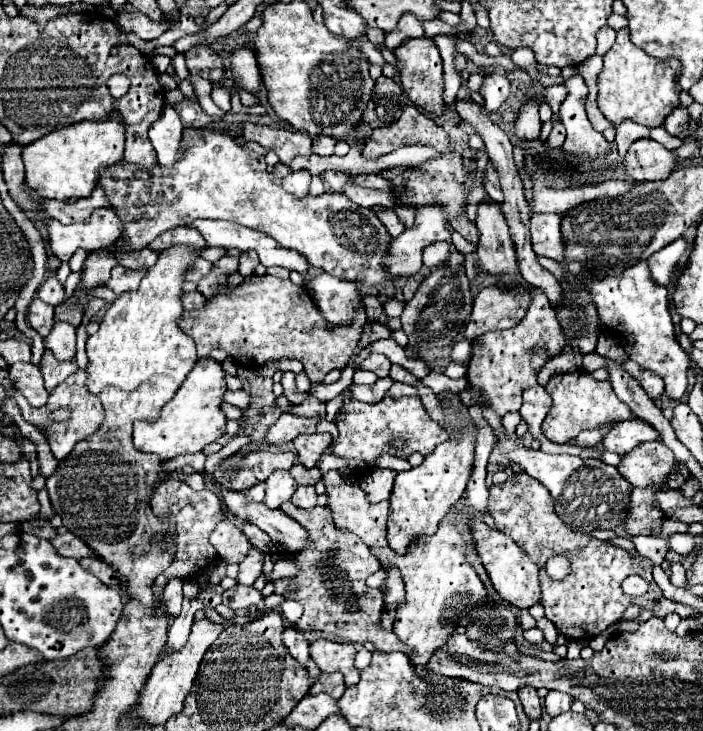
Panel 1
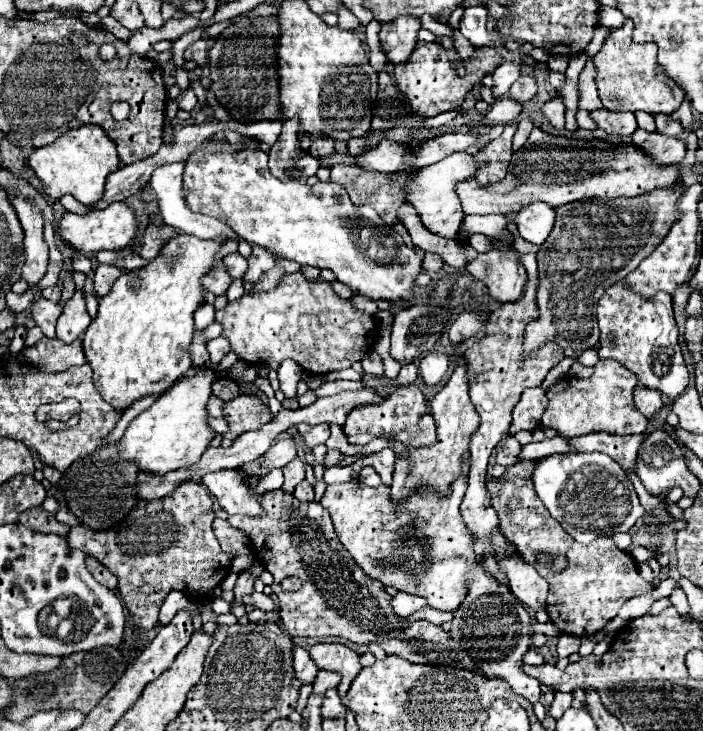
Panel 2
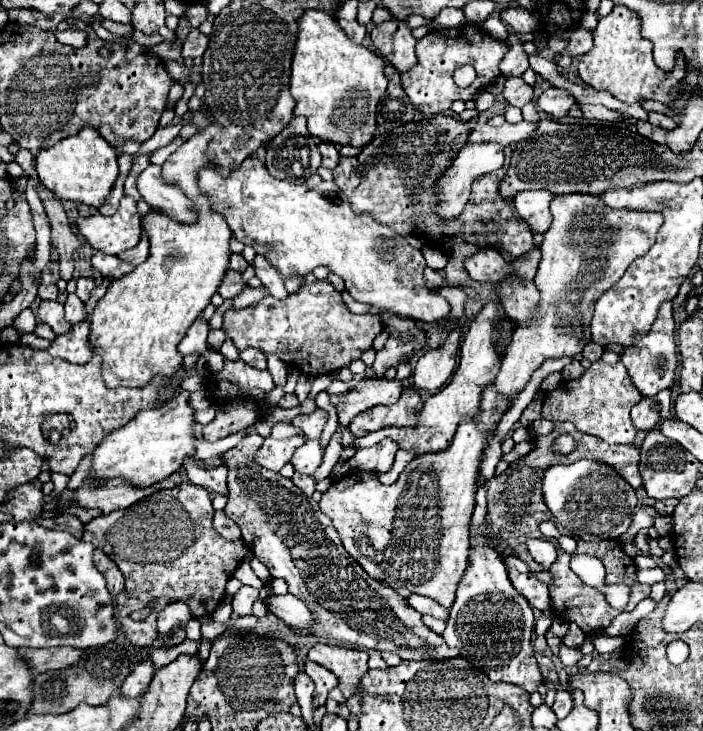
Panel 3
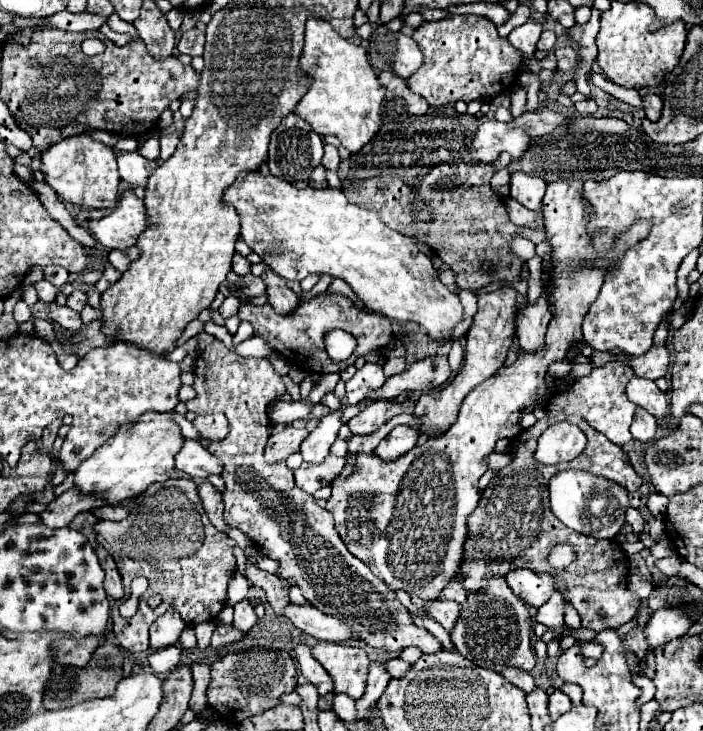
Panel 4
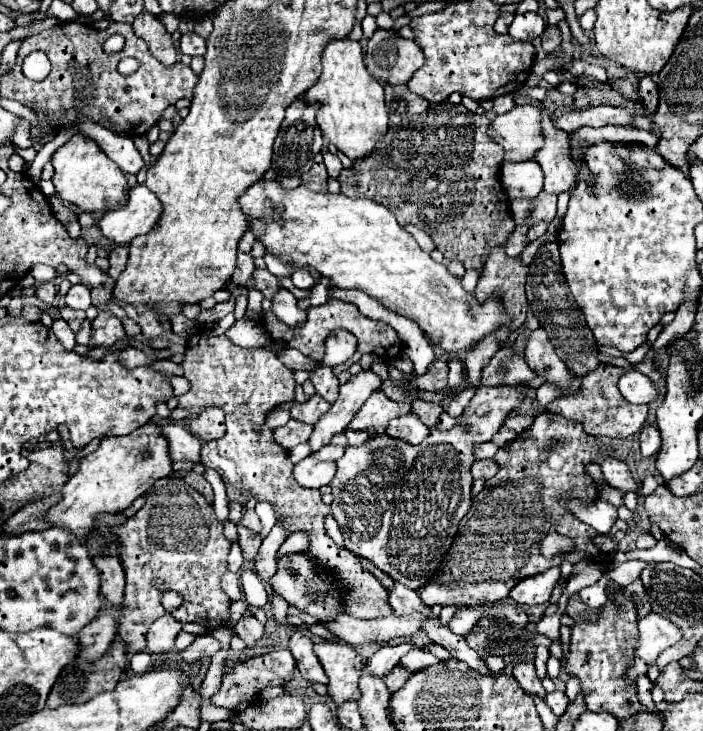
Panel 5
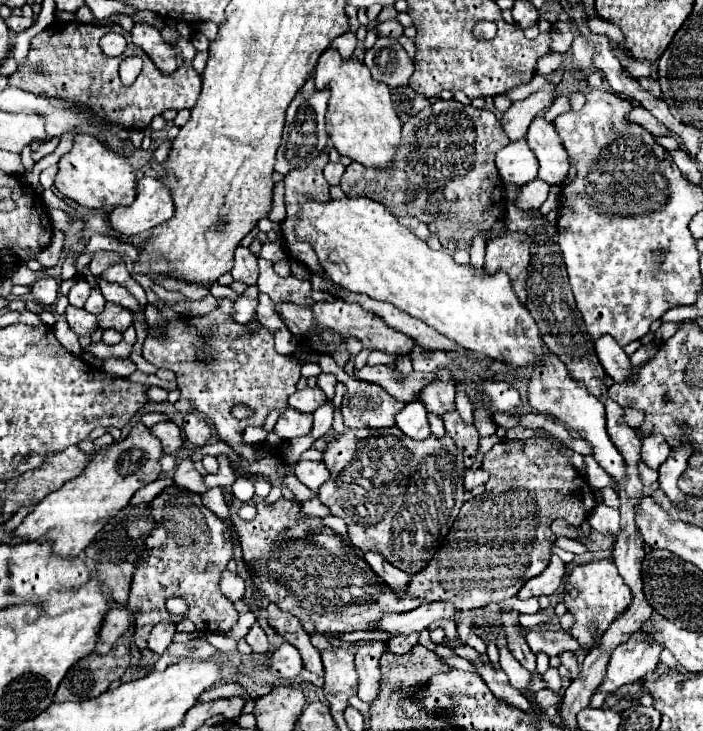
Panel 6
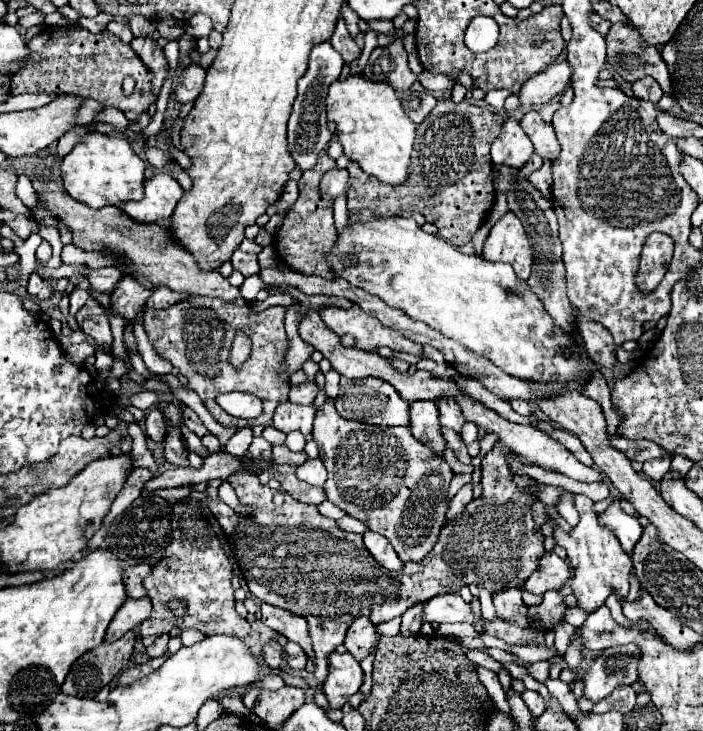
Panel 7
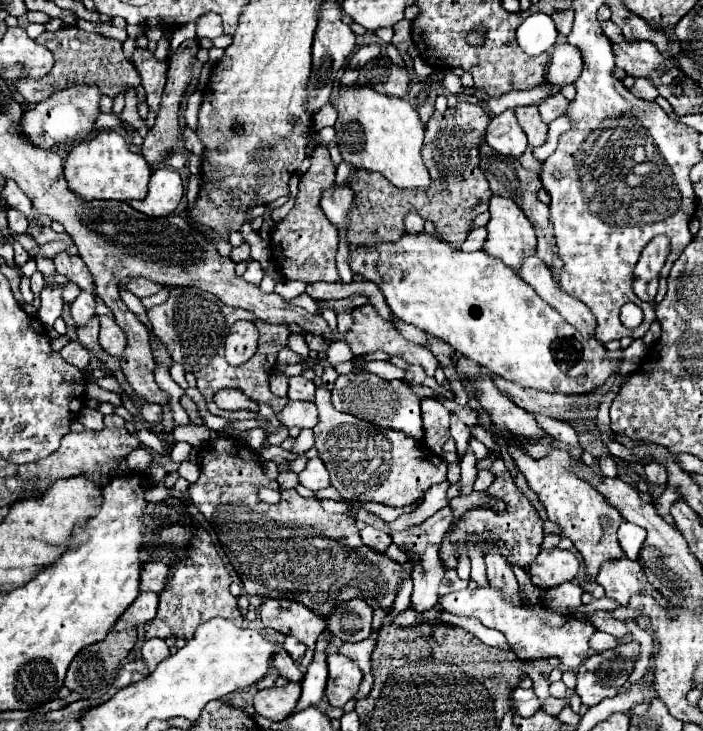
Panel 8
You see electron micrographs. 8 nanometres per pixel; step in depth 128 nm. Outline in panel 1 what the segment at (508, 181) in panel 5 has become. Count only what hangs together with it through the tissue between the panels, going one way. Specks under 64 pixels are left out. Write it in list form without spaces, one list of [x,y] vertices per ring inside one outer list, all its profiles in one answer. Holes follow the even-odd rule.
[[[532,214],[530,232],[532,232],[532,246],[538,256],[546,256],[556,262],[566,262],[560,222],[562,216],[558,214]]]

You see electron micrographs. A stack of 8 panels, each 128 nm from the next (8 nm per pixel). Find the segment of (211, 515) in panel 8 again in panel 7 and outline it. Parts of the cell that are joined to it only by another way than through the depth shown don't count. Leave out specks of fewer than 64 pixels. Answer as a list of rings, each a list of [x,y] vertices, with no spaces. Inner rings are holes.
[[[502,442],[494,444],[494,448],[482,458],[484,494],[468,502],[466,508],[442,528],[436,546],[422,562],[404,564],[404,570],[400,574],[380,568],[378,562],[370,558],[362,542],[362,534],[342,532],[336,526],[336,522],[330,518],[324,518],[316,506],[302,504],[294,500],[292,496],[288,496],[284,490],[274,492],[268,486],[260,486],[258,478],[252,474],[234,474],[232,478],[228,478],[228,482],[234,488],[238,500],[254,508],[256,512],[254,518],[238,516],[230,506],[226,506],[218,498],[218,484],[222,484],[222,480],[210,480],[206,490],[208,500],[204,502],[204,506],[212,510],[212,514],[216,516],[216,520],[228,534],[232,552],[238,560],[238,566],[242,570],[242,576],[246,578],[250,592],[266,604],[284,608],[308,620],[310,638],[316,652],[314,678],[322,684],[324,678],[328,676],[326,658],[330,652],[334,652],[338,644],[344,642],[346,628],[350,626],[350,620],[354,616],[366,616],[372,624],[380,624],[380,622],[388,622],[392,618],[402,616],[414,604],[428,602],[430,598],[438,594],[448,594],[448,592],[458,594],[462,586],[476,584],[478,588],[486,588],[490,594],[494,594],[494,592],[502,592],[502,588],[520,588],[530,578],[530,574],[538,568],[538,560],[544,554],[544,538],[542,538],[540,526],[536,526],[530,512],[532,504],[536,502],[534,492],[530,492],[530,486],[518,488],[512,482],[514,470],[510,468],[510,462],[506,460],[508,454],[514,454],[514,452],[510,452]],[[320,532],[332,532],[334,538],[318,538]]]

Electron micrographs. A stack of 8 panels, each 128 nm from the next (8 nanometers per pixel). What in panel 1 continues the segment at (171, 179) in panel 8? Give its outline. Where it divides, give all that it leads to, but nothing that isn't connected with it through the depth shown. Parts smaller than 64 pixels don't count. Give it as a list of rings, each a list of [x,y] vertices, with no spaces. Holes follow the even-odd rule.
[[[98,208],[92,212],[92,216],[86,222],[74,222],[74,224],[60,224],[58,220],[46,220],[46,232],[48,232],[48,240],[50,240],[50,248],[54,252],[54,256],[58,256],[62,262],[68,262],[74,254],[74,250],[84,248],[88,252],[94,252],[98,248],[108,248],[112,246],[118,236],[122,234],[122,222],[116,216],[116,212],[112,208]]]

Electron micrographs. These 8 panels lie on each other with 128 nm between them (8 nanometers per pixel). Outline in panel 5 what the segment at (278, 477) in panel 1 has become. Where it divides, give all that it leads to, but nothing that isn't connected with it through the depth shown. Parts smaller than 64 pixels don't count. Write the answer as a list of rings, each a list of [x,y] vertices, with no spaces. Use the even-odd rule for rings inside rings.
[[[362,370],[360,374],[352,376],[344,386],[340,386],[340,396],[332,404],[332,408],[314,424],[314,432],[308,440],[312,452],[324,448],[334,434],[346,430],[348,422],[354,418],[354,412],[364,404],[364,400],[382,388],[382,380],[374,376],[372,370]]]

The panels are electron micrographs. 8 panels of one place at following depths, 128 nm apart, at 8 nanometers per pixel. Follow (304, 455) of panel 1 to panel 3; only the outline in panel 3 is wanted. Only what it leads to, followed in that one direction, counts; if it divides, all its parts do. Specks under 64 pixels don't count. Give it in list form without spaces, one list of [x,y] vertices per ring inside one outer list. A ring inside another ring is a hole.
[[[314,410],[314,412],[308,414],[308,416],[296,416],[296,418],[292,420],[292,424],[298,426],[300,430],[304,430],[306,438],[318,440],[320,434],[322,434],[322,430],[324,430],[326,420],[328,420],[328,412],[324,412],[324,410]]]

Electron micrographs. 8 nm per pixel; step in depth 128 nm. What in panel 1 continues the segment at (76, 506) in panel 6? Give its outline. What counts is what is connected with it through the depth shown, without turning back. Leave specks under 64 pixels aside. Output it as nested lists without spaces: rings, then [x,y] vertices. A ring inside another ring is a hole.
[[[198,358],[192,372],[186,376],[176,396],[162,408],[162,416],[154,422],[136,422],[134,424],[134,446],[140,452],[158,454],[162,460],[176,458],[180,454],[202,452],[206,444],[216,442],[226,434],[226,416],[222,412],[226,380],[224,370],[214,358]]]

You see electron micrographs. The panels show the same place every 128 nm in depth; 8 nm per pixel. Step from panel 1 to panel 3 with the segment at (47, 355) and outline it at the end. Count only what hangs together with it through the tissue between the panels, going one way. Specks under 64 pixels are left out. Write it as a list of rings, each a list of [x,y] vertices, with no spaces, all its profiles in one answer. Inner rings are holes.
[[[88,322],[76,324],[70,332],[56,336],[48,352],[56,358],[64,358],[74,364],[86,364],[94,356],[94,352],[88,346],[88,332],[90,332]]]

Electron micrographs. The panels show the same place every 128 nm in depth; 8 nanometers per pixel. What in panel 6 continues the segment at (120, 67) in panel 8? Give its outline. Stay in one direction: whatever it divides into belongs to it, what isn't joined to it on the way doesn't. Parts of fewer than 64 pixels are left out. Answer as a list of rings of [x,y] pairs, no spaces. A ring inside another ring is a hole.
[[[56,20],[52,26],[44,28],[40,34],[32,38],[30,52],[24,60],[24,64],[18,68],[16,74],[10,76],[10,86],[20,86],[22,90],[30,90],[38,96],[46,98],[66,98],[74,104],[88,106],[96,116],[104,118],[106,122],[118,124],[130,132],[144,130],[150,126],[152,118],[162,114],[164,110],[176,108],[192,108],[200,96],[200,84],[202,76],[190,66],[184,64],[172,74],[162,74],[156,64],[142,52],[142,48],[136,48],[130,40],[130,34],[126,34],[128,48],[118,58],[108,58],[102,54],[98,40],[106,32],[124,32],[118,24],[112,26],[94,26],[94,24],[80,24],[80,22],[64,22]],[[64,44],[64,52],[62,52]],[[126,56],[140,56],[144,60],[144,68],[140,76],[136,78],[136,84],[122,86],[118,78],[118,66]],[[36,68],[42,68],[38,74]]]

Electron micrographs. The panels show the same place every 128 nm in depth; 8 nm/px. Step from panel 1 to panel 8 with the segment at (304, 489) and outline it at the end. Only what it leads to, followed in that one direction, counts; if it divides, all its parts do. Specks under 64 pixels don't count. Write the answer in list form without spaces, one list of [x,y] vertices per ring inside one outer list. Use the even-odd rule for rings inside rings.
[[[312,458],[308,460],[306,468],[298,474],[300,478],[300,484],[308,490],[322,490],[322,488],[328,488],[330,486],[330,476],[326,472],[326,466],[322,464],[320,458]]]

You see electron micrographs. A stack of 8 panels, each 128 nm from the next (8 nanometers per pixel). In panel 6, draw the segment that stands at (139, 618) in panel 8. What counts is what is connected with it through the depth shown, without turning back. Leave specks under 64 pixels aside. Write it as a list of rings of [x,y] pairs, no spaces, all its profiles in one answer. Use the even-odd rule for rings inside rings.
[[[126,606],[110,608],[110,612],[106,612],[106,620],[102,622],[102,632],[98,636],[98,644],[94,652],[108,654],[114,642],[128,630],[128,626],[132,624],[132,618],[134,618],[134,612],[130,612]]]

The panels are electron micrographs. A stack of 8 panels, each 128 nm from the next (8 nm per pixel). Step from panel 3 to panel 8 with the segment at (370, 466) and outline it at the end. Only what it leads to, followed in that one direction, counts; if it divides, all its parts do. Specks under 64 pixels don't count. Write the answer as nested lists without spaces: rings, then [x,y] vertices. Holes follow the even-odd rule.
[[[422,398],[422,428],[424,428],[424,442],[426,446],[442,456],[444,440],[448,440],[450,430],[450,412],[442,406],[440,400],[434,398]]]

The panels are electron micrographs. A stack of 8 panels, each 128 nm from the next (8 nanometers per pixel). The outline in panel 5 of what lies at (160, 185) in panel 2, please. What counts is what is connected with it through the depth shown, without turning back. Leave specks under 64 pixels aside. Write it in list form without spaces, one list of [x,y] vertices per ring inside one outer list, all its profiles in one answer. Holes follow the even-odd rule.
[[[86,120],[82,124],[68,126],[68,130],[80,130],[84,136],[96,140],[96,144],[104,150],[104,154],[110,160],[114,160],[124,174],[136,176],[144,168],[144,160],[142,160],[140,152],[136,150],[132,138],[110,132],[108,128],[100,128],[98,124],[92,124],[90,120]]]

